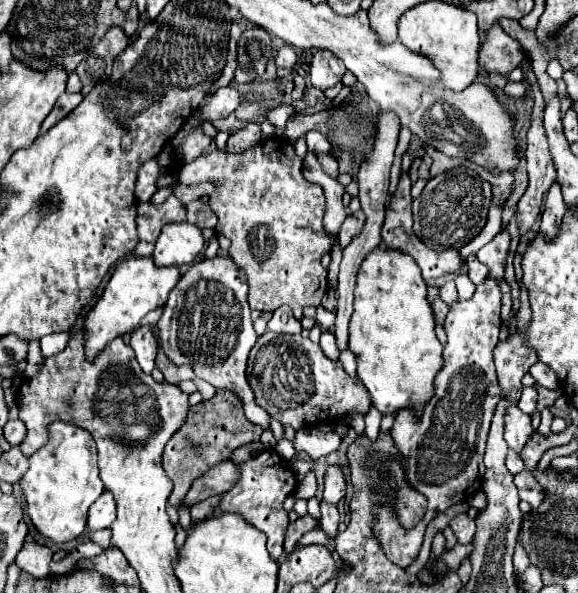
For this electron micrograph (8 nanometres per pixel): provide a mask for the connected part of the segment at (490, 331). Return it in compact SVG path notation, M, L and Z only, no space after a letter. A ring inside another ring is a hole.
M502 231L476 253L478 261L490 267L490 277L476 287L476 293L470 301L450 303L444 321L444 331L448 335L444 347L446 365L438 373L434 399L426 403L424 415L422 419L418 419L418 423L414 423L414 415L410 415L410 411L398 411L390 429L392 441L396 443L404 463L406 483L418 493L422 493L428 501L422 521L412 529L400 525L390 501L374 507L372 533L380 541L384 555L402 569L416 559L426 525L448 507L470 499L482 487L484 447L496 405L506 397L510 401L516 401L520 397L520 391L502 391L492 361L492 351L498 343L500 333L502 293L498 281L504 275L504 259L508 253L508 245L510 237L506 231Z

